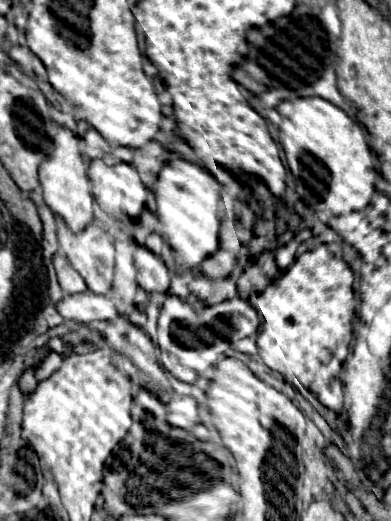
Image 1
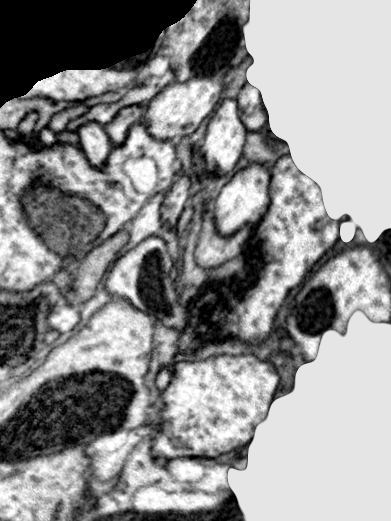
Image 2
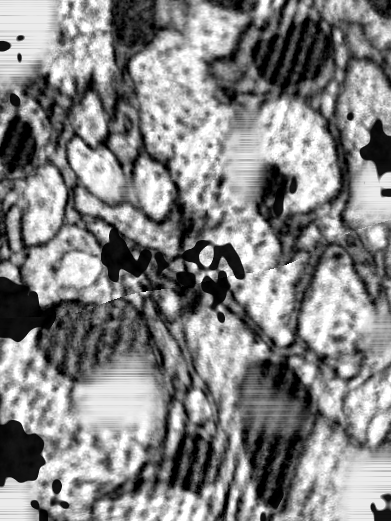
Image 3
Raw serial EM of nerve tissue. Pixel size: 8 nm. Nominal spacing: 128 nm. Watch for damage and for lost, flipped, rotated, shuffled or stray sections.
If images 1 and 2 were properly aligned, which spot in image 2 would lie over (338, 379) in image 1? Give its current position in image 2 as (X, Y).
(181, 464)

